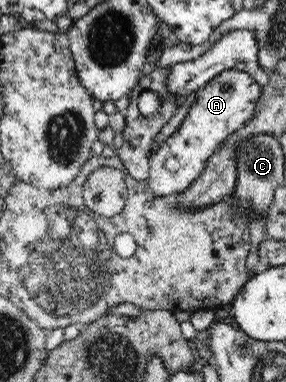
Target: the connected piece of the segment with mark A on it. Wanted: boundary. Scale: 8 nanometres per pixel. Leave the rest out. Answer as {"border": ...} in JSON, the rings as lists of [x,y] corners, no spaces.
{"border":[[[225,70],[193,94],[192,105],[181,125],[165,138],[150,158],[146,183],[157,196],[181,194],[204,173],[207,161],[219,150],[230,134],[253,118],[262,88],[241,70]]]}

